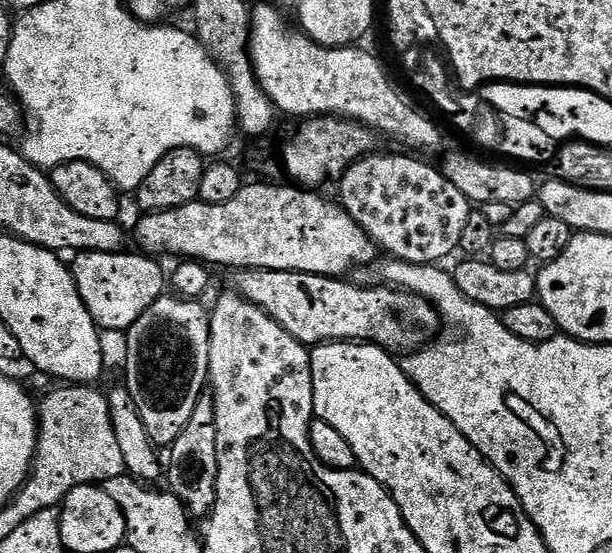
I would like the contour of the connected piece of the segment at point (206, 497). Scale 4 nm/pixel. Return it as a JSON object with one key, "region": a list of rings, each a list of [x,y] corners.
{"region":[[[205,389],[198,397],[198,405],[194,405],[194,413],[190,413],[190,421],[186,421],[186,429],[175,439],[170,448],[172,460],[166,463],[167,486],[173,495],[180,498],[189,516],[211,516],[212,506],[216,503],[216,482],[218,481],[218,425],[216,424],[216,401],[211,389]]]}

